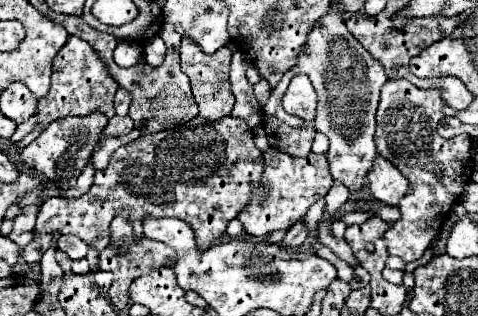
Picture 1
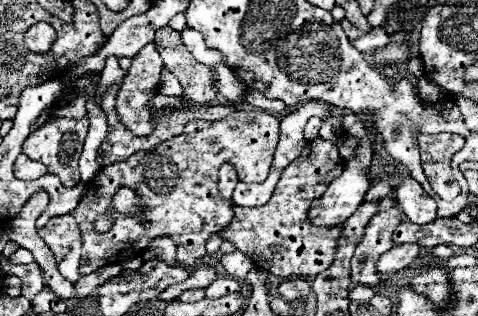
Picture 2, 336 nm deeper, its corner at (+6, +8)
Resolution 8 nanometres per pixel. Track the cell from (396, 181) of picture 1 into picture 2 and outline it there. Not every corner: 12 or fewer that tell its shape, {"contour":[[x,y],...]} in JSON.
{"contour":[[410,176],[392,192],[414,224],[436,220],[436,200]]}

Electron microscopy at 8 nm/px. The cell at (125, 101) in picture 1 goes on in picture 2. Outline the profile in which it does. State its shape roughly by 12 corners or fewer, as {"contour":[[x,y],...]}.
{"contour":[[154,44],[132,58],[116,96],[120,122],[134,136],[154,132],[162,72]]}

